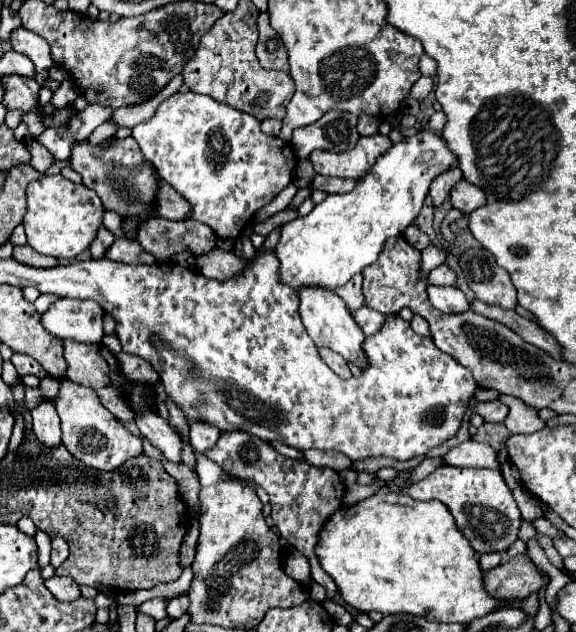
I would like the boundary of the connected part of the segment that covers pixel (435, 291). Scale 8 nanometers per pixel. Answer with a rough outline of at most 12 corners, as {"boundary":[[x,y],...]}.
{"boundary":[[426,286],[430,304],[446,314],[468,310],[456,286]]}

